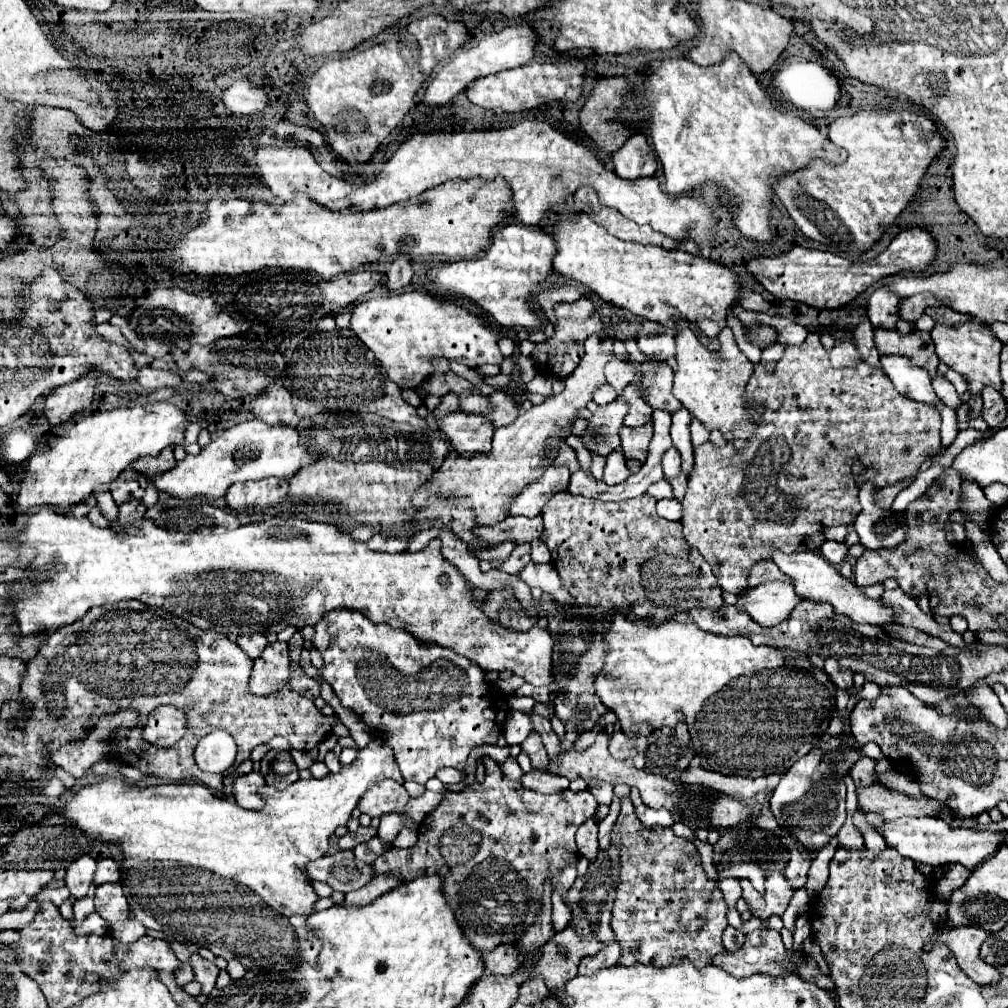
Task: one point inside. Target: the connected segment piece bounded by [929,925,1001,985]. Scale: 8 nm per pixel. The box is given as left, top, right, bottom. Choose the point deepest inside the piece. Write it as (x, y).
(964, 941)

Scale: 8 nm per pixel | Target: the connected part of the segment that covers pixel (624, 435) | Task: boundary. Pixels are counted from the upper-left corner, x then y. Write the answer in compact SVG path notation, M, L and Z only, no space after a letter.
M649 421L643 427L621 427L619 437L621 437L621 451L625 459L645 463L649 443L653 437L653 423Z

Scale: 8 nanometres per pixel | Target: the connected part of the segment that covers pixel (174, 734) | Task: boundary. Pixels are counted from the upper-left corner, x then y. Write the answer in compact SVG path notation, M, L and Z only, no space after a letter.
M161 705L149 715L141 737L153 745L167 747L167 745L175 745L183 737L185 727L187 721L181 709L175 709L171 705Z

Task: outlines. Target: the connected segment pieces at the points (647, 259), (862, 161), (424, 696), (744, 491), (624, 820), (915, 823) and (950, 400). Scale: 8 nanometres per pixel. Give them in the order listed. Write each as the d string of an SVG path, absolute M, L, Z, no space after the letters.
M585 213L559 215L551 237L557 245L553 259L553 271L557 275L587 285L603 301L623 307L637 317L669 327L673 327L673 317L691 323L707 319L715 321L717 329L723 329L727 307L737 303L739 277L727 267L677 249L667 251L657 245L621 241L593 223Z
M859 109L853 115L837 117L829 123L829 139L847 149L843 163L815 159L799 171L777 177L773 191L809 239L839 249L841 255L857 257L869 249L885 227L905 209L925 169L945 143L931 119L903 109Z
M335 609L327 613L315 625L311 641L325 661L325 669L319 671L321 677L333 687L343 707L357 713L379 739L389 743L403 779L425 785L443 767L465 769L467 757L475 747L497 743L497 737L503 731L503 715L507 717L509 707L505 703L503 713L501 699L497 699L485 683L483 669L453 649L419 643L407 631L375 625L365 615L351 609Z
M809 333L799 347L787 347L775 369L757 365L745 389L745 405L749 411L763 409L753 437L743 449L737 449L733 441L727 441L725 447L715 447L711 441L695 447L695 467L687 481L687 495L681 501L685 539L713 567L721 589L737 595L747 589L751 567L761 559L769 559L771 547L793 553L799 549L805 535L831 525L853 523L861 511L857 499L861 483L855 483L851 475L855 455L867 469L875 467L879 471L869 481L883 489L913 475L929 455L941 449L941 413L937 407L905 399L905 395L889 383L881 367L871 367L861 359L851 367L833 369L829 353L817 333Z
M621 799L621 891L617 897L617 943L621 945L621 957L617 965L677 965L681 959L689 959L697 969L711 963L711 959L725 951L721 935L727 923L727 901L723 899L715 881L707 877L701 865L701 855L689 839L677 837L669 827L643 827L633 811L631 799Z
M901 817L893 821L883 821L883 833L881 837L885 843L893 849L897 849L901 855L927 863L927 865L945 865L945 863L961 863L969 867L970 873L977 863L993 855L993 851L1003 845L1001 833L989 833L989 831L973 831L973 829L955 829L949 827L945 821L937 817Z
M935 375L935 377L933 377L933 389L935 389L937 397L939 397L945 405L949 405L949 407L953 407L953 409L957 409L957 407L961 405L961 399L959 399L955 387L953 387L945 377Z

